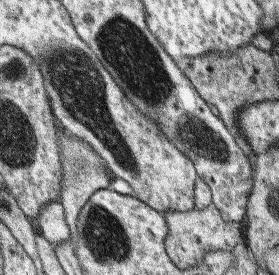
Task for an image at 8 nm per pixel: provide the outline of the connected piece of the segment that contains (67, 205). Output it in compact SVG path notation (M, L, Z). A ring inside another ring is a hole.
M64 132L64 160L65 160L65 177L62 180L62 188L60 189L59 202L64 207L66 222L69 226L72 245L76 243L75 235L78 233L77 218L80 217L81 209L88 203L95 192L100 189L107 189L112 181L118 177L105 165L104 158L101 154L89 145L88 141L83 141L80 137L75 137L72 133Z

